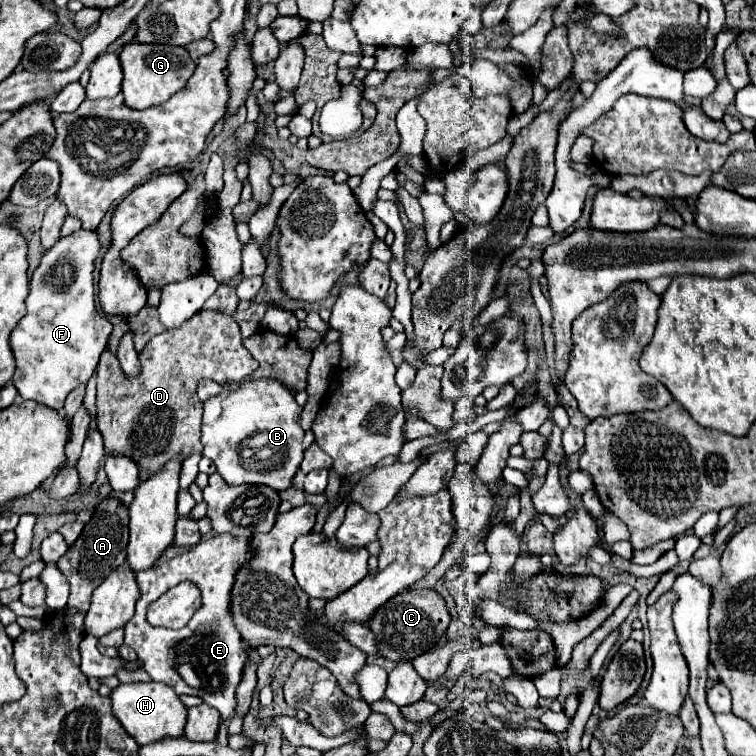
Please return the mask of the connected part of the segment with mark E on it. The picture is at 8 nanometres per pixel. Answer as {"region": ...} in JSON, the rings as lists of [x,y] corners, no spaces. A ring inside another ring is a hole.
{"region":[[[227,533],[215,535],[211,539],[203,539],[189,551],[185,551],[179,557],[173,557],[171,561],[151,567],[147,571],[137,573],[137,585],[141,591],[141,597],[137,601],[135,617],[123,627],[125,629],[125,645],[129,645],[143,669],[151,675],[153,681],[167,683],[175,689],[177,695],[197,695],[207,705],[215,707],[223,719],[229,719],[229,735],[243,733],[243,717],[233,717],[235,707],[235,689],[241,681],[243,667],[247,665],[247,645],[243,643],[239,631],[235,629],[231,615],[229,615],[229,591],[233,585],[233,577],[237,567],[241,567],[249,559],[247,539],[235,539]],[[181,581],[193,581],[201,591],[202,604],[199,613],[193,615],[193,619],[179,631],[153,627],[147,623],[147,607],[149,603],[157,601],[163,593],[167,593],[171,587],[179,585]],[[191,665],[195,675],[199,677],[201,685],[191,687],[181,677],[179,667]]]}

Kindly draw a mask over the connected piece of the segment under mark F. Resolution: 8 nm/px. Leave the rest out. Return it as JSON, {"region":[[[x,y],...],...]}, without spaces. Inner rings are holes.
{"region":[[[79,229],[67,237],[61,237],[51,249],[45,251],[41,259],[41,269],[35,270],[31,285],[29,285],[29,297],[27,297],[27,315],[17,323],[17,327],[11,333],[11,349],[15,355],[15,375],[13,385],[17,387],[19,395],[23,399],[37,401],[41,405],[47,405],[51,409],[61,409],[65,397],[69,391],[73,391],[79,383],[87,383],[93,369],[99,363],[99,355],[103,353],[107,339],[111,335],[111,323],[97,313],[95,309],[95,285],[93,285],[93,271],[95,271],[95,259],[99,255],[101,243],[95,229]],[[59,277],[71,277],[69,283],[59,285]]]}

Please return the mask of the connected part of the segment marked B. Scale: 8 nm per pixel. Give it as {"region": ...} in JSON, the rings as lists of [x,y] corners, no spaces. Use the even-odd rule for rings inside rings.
{"region":[[[273,379],[245,381],[235,391],[223,391],[205,401],[201,443],[227,485],[267,485],[275,491],[291,487],[303,461],[301,407],[293,393]]]}

